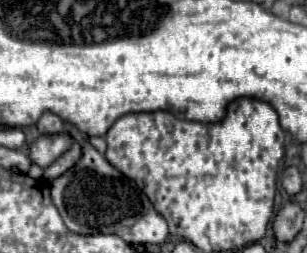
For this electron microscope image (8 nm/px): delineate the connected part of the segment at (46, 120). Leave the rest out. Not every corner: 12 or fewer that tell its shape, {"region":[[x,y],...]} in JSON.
{"region":[[43,114],[37,122],[41,134],[61,134],[63,120],[55,114]]}

